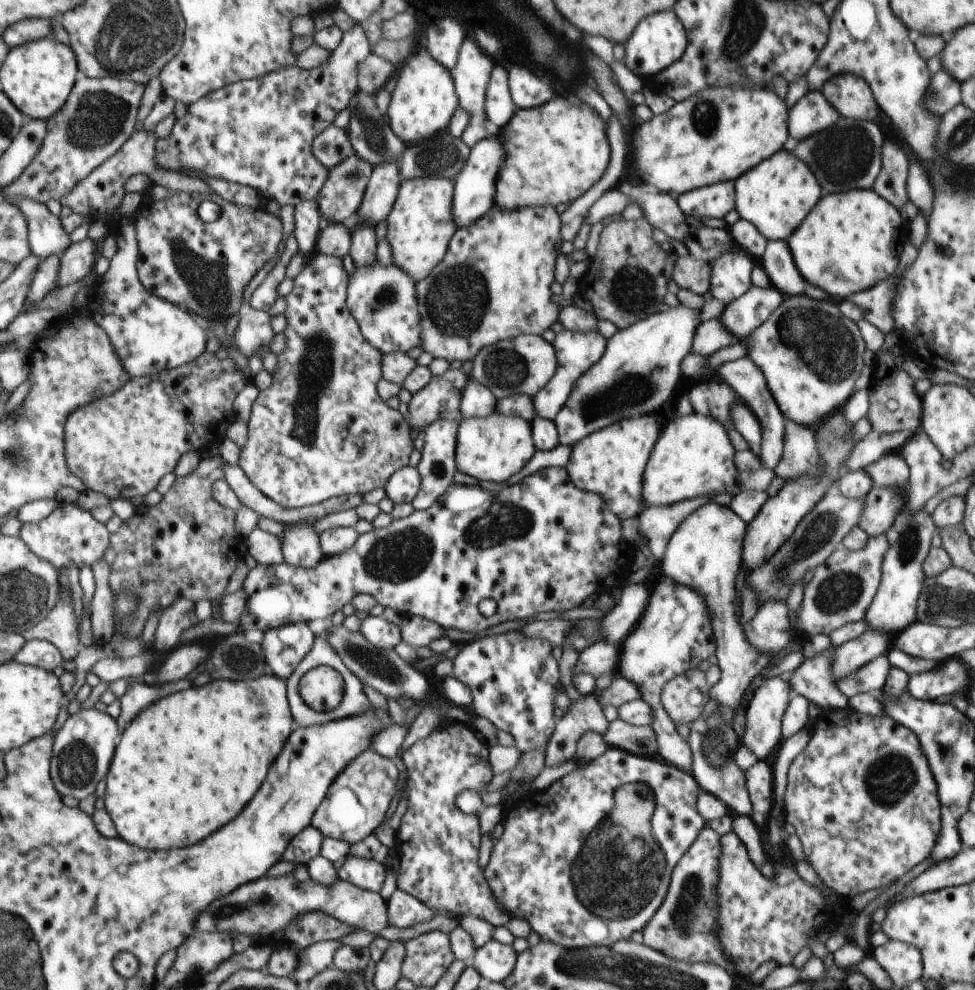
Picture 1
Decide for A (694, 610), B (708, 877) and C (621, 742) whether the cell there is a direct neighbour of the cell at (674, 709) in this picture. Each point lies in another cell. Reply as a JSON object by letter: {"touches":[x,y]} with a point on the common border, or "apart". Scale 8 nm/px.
{"A":{"touches":[661,691]},"B":"apart","C":"apart"}

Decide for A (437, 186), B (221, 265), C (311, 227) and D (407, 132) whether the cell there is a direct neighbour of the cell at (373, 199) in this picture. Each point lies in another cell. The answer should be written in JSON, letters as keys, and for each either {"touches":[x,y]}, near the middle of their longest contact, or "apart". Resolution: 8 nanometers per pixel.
{"A":{"touches":[394,200]},"B":"apart","C":"apart","D":"apart"}

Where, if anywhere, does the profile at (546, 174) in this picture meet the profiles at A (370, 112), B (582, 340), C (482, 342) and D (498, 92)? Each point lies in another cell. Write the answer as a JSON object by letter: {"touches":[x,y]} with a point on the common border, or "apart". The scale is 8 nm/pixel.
{"A":"apart","B":"apart","C":{"touches":[522,207]},"D":{"touches":[506,122]}}

